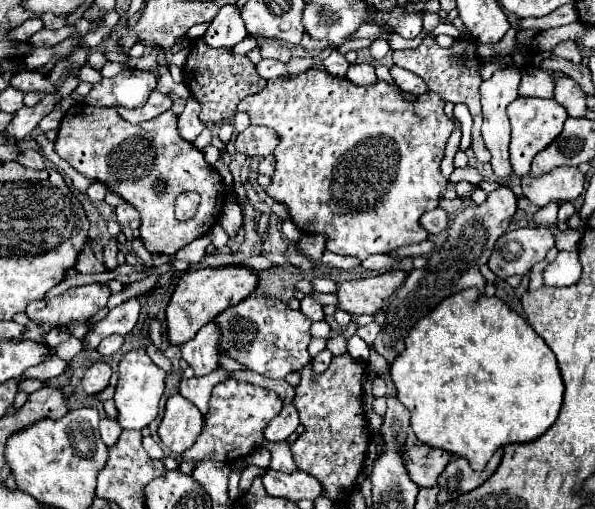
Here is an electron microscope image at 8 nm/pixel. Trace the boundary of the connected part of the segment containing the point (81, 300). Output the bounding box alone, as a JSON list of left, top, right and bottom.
[21,284,111,342]

